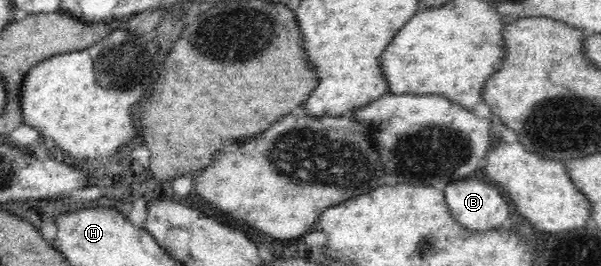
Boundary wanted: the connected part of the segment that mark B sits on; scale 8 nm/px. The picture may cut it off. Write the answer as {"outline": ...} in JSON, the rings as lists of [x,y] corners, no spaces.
{"outline":[[[481,177],[473,179],[458,180],[447,184],[444,190],[445,200],[450,208],[450,213],[454,216],[454,220],[461,225],[466,225],[468,229],[478,229],[478,231],[488,231],[488,229],[496,229],[509,222],[508,213],[510,209],[509,201],[506,195],[496,184],[490,185],[490,182]]]}

